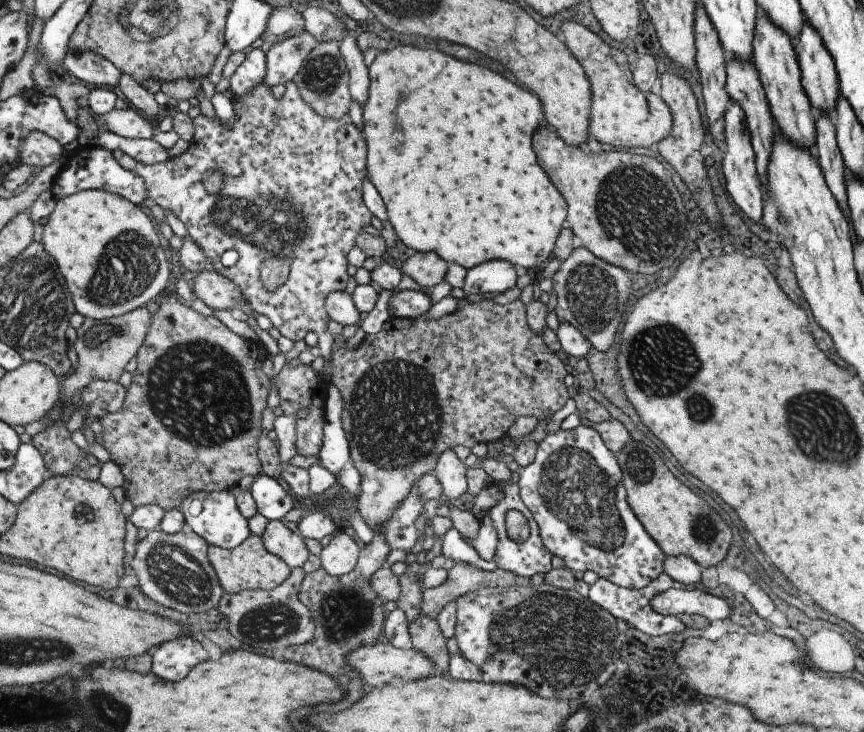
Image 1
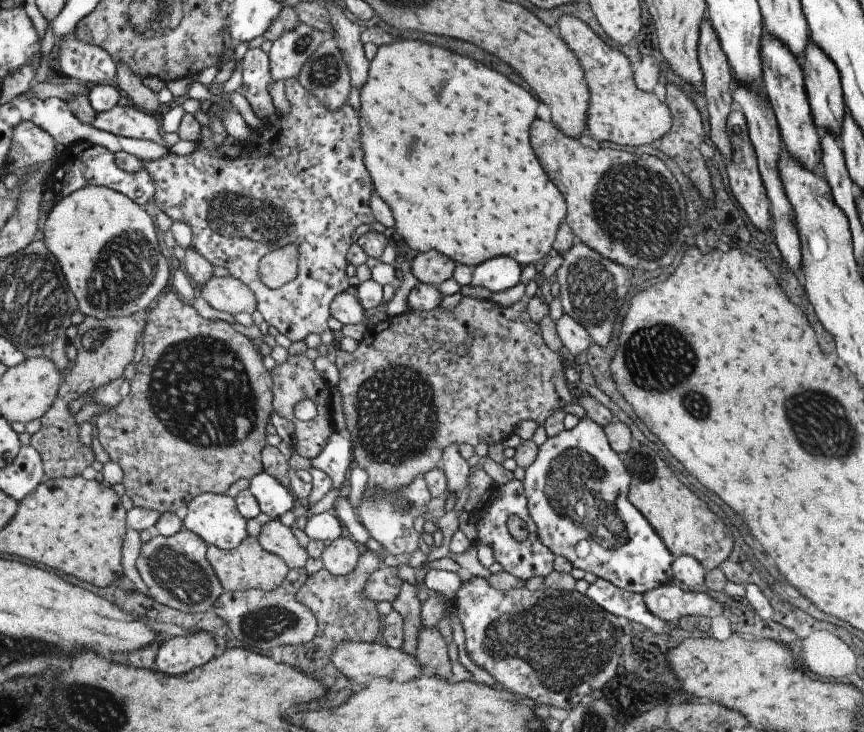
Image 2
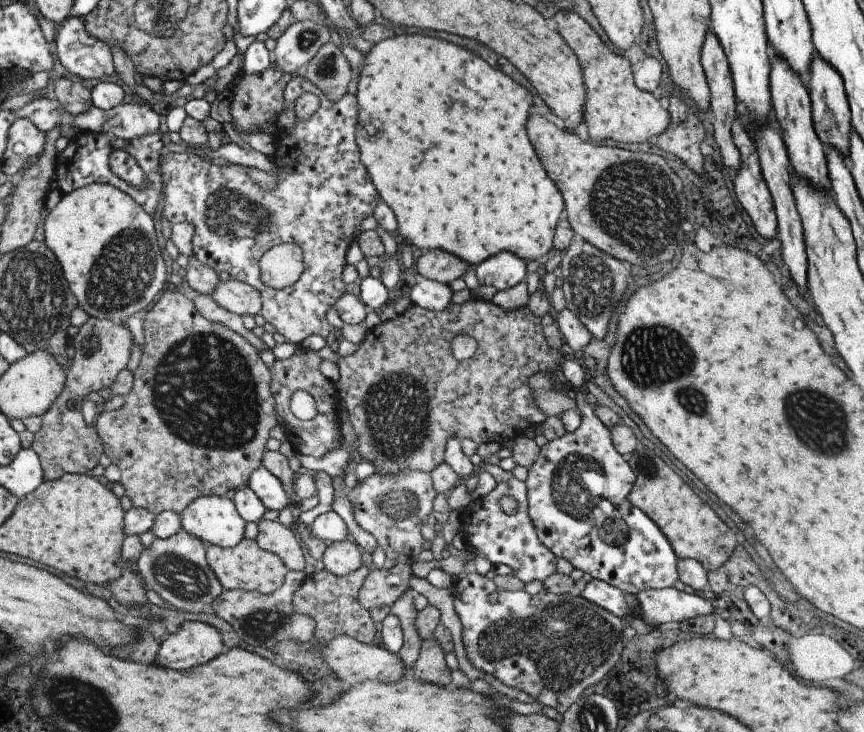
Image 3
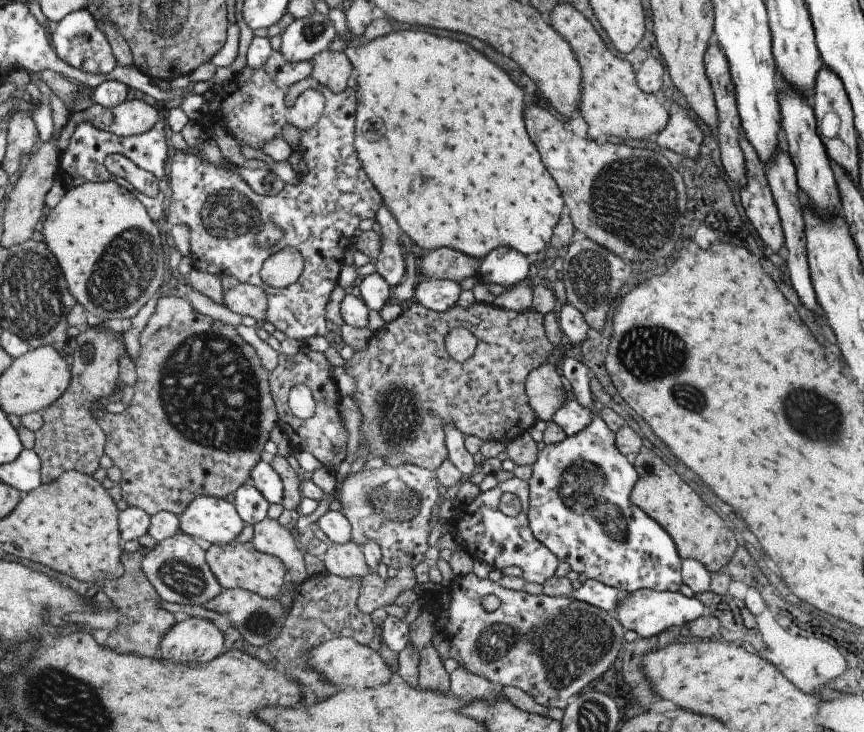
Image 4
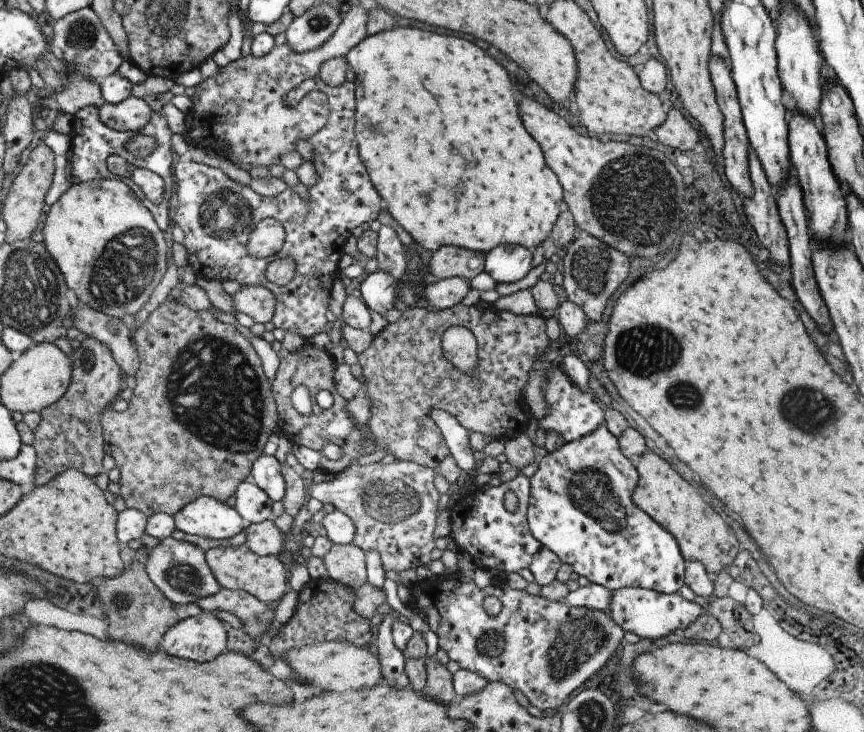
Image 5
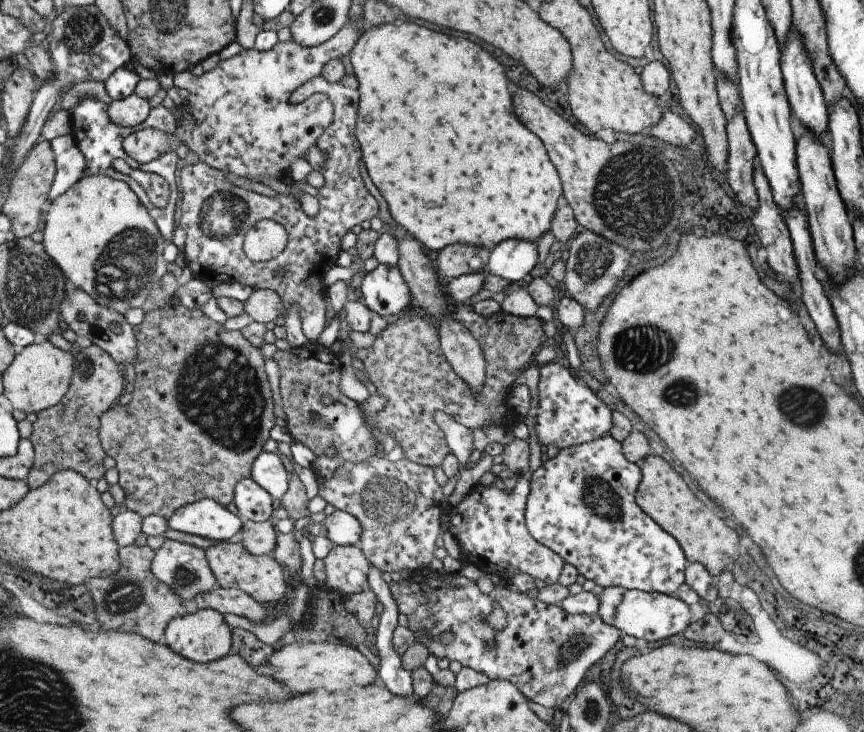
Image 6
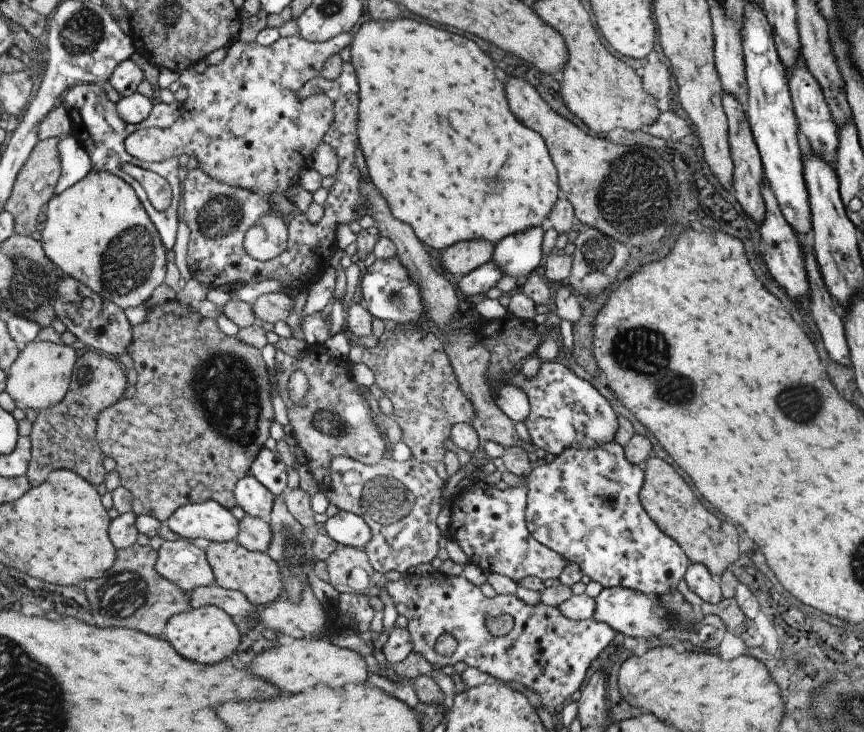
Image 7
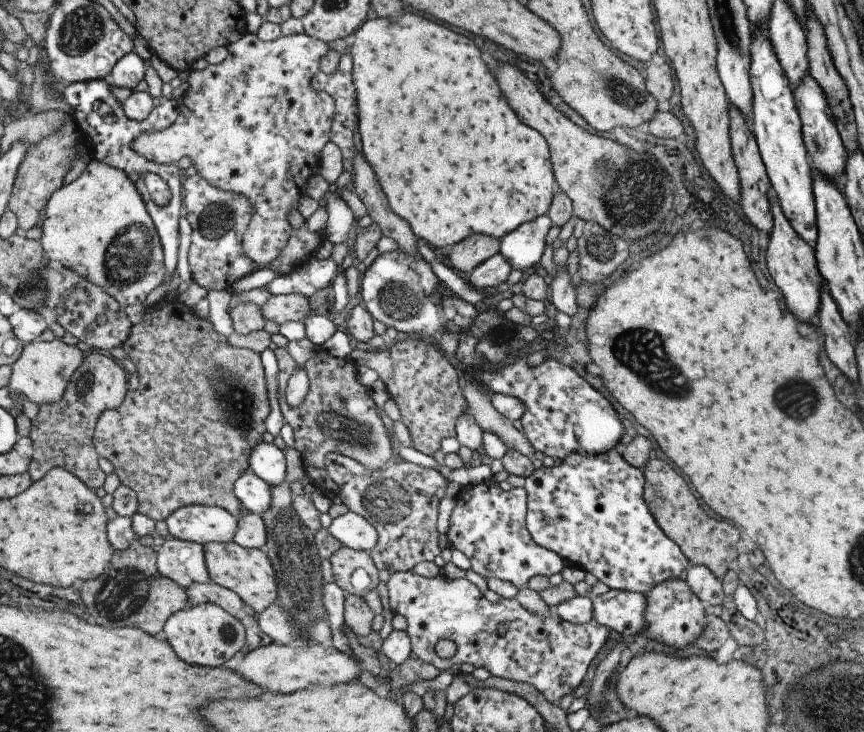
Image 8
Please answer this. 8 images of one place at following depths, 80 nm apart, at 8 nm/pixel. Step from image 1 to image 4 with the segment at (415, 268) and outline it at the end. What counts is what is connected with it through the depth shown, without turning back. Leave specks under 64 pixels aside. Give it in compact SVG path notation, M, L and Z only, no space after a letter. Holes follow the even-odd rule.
M438 248L417 261L417 272L433 279L462 281L478 274L480 260L452 248Z

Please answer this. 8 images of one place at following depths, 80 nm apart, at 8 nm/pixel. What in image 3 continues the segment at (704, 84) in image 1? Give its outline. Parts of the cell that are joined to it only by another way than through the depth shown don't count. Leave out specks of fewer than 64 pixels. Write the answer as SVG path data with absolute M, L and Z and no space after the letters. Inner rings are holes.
M708 28L708 31L705 33L705 38L702 47L700 48L700 63L710 92L708 109L713 115L713 138L719 149L721 162L723 163L723 166L733 168L733 170L737 172L741 161L740 152L733 144L730 133L731 123L737 118L731 73L729 72L728 62L724 52L721 50L721 45L717 42L715 35L711 32L710 28Z

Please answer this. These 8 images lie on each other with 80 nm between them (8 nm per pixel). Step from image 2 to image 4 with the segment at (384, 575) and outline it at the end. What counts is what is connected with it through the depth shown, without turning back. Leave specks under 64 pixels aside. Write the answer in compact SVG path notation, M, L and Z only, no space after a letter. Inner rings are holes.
M411 567L400 568L395 577L389 578L387 582L384 582L377 574L368 573L360 582L356 598L357 610L369 615L377 608L393 605L393 600L399 592L412 590L415 584L415 575Z

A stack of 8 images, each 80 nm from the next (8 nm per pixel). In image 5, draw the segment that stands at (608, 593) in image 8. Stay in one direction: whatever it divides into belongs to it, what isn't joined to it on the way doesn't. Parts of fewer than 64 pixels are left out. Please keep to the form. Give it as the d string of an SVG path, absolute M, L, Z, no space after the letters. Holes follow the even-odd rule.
M623 587L610 592L604 613L625 632L639 636L643 644L661 638L661 636L681 632L701 614L700 610L699 605L684 600L679 592L669 594L651 589Z

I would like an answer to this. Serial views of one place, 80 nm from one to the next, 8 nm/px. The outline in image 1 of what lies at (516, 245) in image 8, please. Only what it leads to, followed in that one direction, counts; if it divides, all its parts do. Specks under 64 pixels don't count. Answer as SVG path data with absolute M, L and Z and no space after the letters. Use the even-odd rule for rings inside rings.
M490 260L467 269L461 290L465 294L499 294L510 290L516 284L517 274L509 262Z

